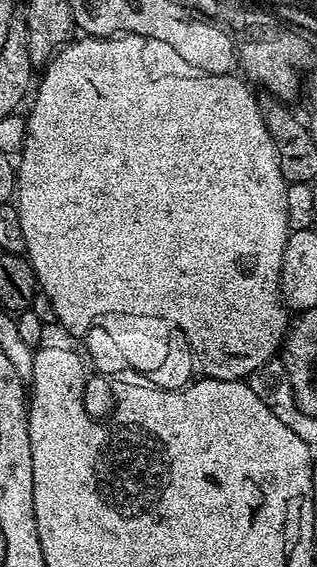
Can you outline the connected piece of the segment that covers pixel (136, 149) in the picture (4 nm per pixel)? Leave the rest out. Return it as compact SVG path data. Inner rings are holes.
M115 35L113 37L78 37L66 43L61 50L44 67L46 76L42 80L37 80L36 90L32 95L32 102L29 104L30 113L26 118L26 139L23 141L22 150L16 159L16 206L20 213L20 229L24 229L25 256L30 260L32 269L38 278L38 285L41 294L52 301L54 318L57 326L62 326L70 335L85 337L95 326L97 315L143 315L146 319L163 319L163 324L171 328L183 330L187 341L193 351L197 366L201 374L208 379L240 379L249 380L250 374L256 369L260 369L270 359L279 354L282 341L286 338L288 330L288 308L282 302L282 262L286 252L286 242L290 236L290 226L288 225L288 209L284 203L284 193L286 192L287 181L280 173L280 161L276 153L276 145L272 145L272 137L264 125L262 116L263 104L258 103L258 99L253 95L251 84L245 78L237 74L228 75L208 75L201 73L188 73L183 66L180 53L176 49L166 44L164 40L156 40L143 35Z

